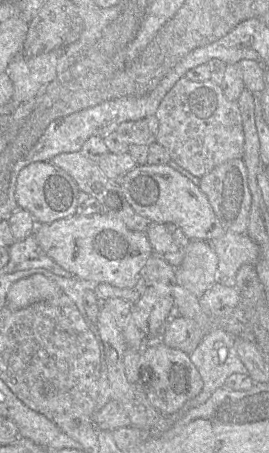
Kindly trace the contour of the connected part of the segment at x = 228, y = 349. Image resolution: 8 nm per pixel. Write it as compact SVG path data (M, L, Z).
M222 328L206 333L200 344L190 353L192 363L198 369L203 389L194 398L188 400L183 411L196 407L213 394L234 373L247 373L247 369L239 357L235 344L238 337L232 336Z

